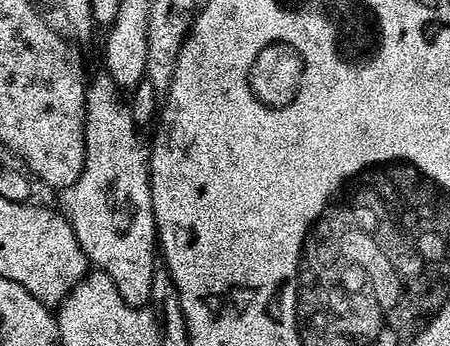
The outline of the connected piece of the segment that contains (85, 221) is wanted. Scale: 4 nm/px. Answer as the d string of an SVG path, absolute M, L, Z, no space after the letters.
M100 72L89 79L86 87L86 159L76 184L68 194L68 217L76 232L76 240L80 240L80 248L86 253L87 263L112 276L116 290L124 296L128 305L142 308L149 303L152 292L158 225L152 208L148 150L145 145L142 147L142 138L138 135L139 123L135 122L122 94L110 73Z

